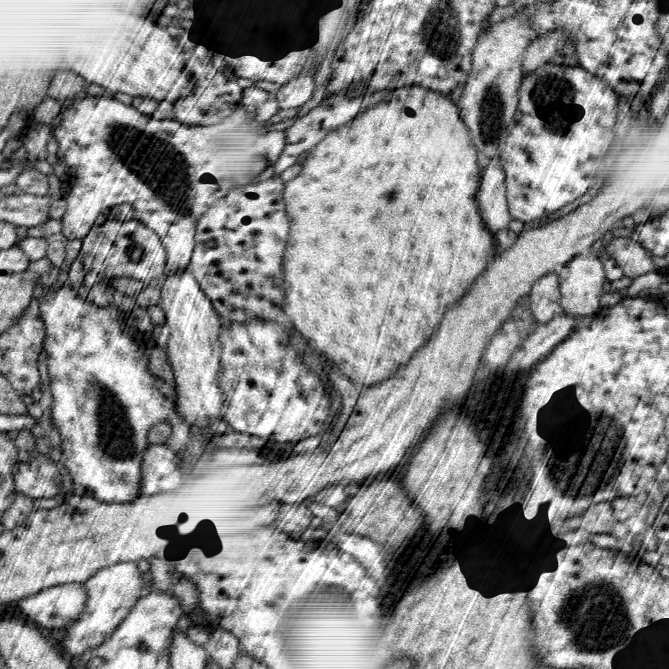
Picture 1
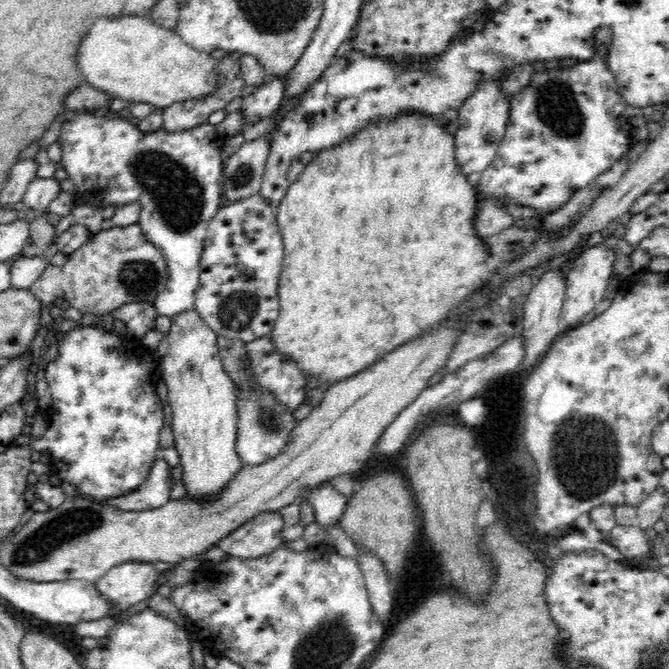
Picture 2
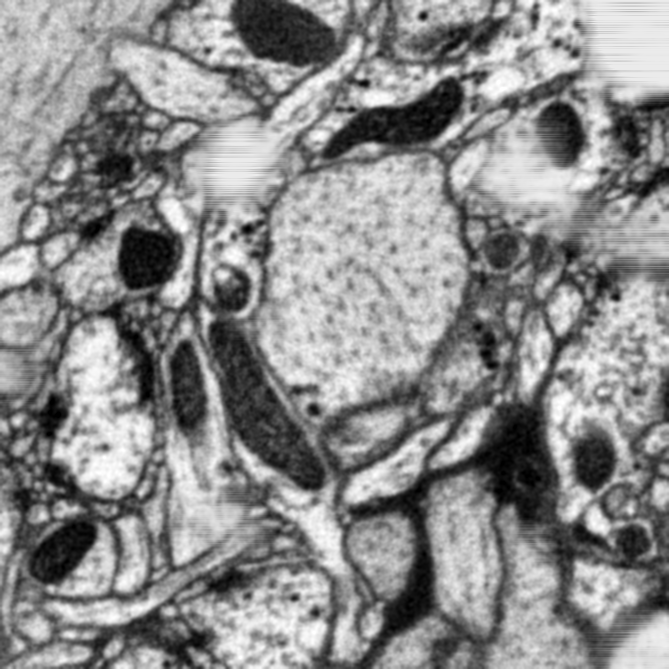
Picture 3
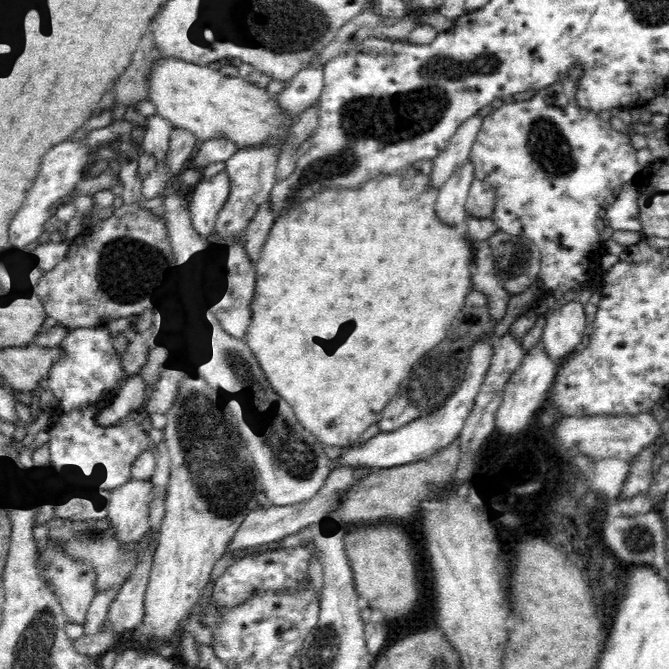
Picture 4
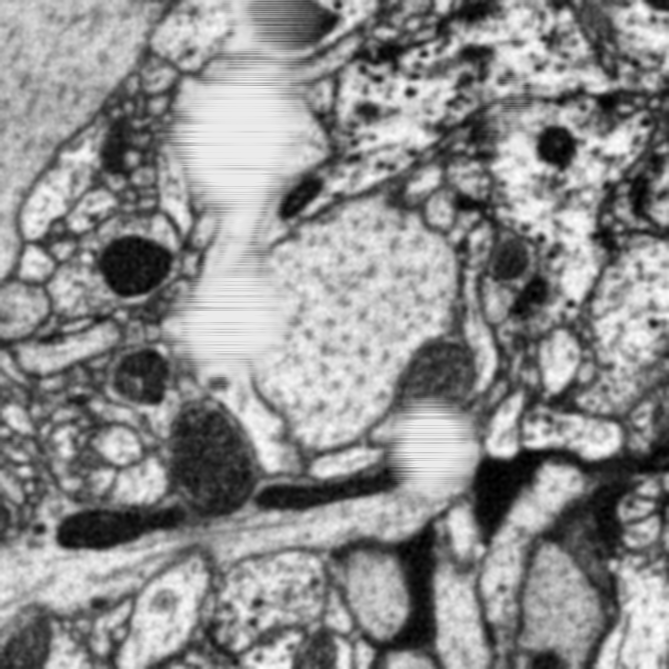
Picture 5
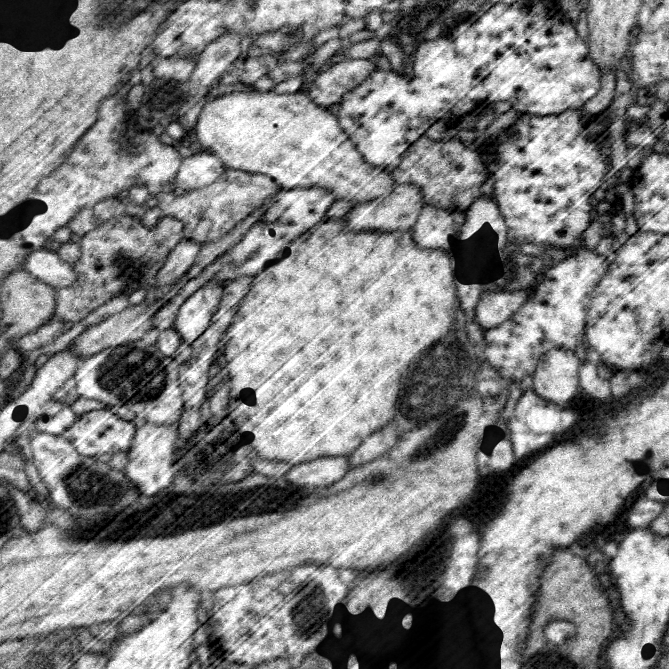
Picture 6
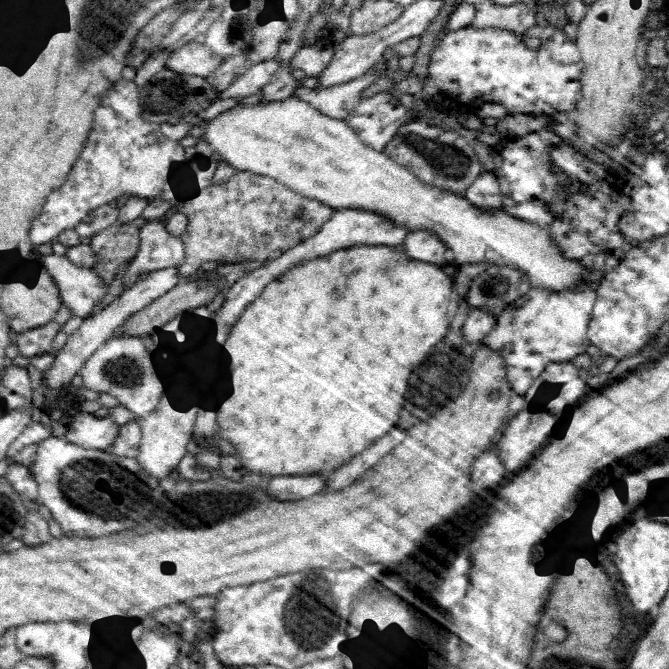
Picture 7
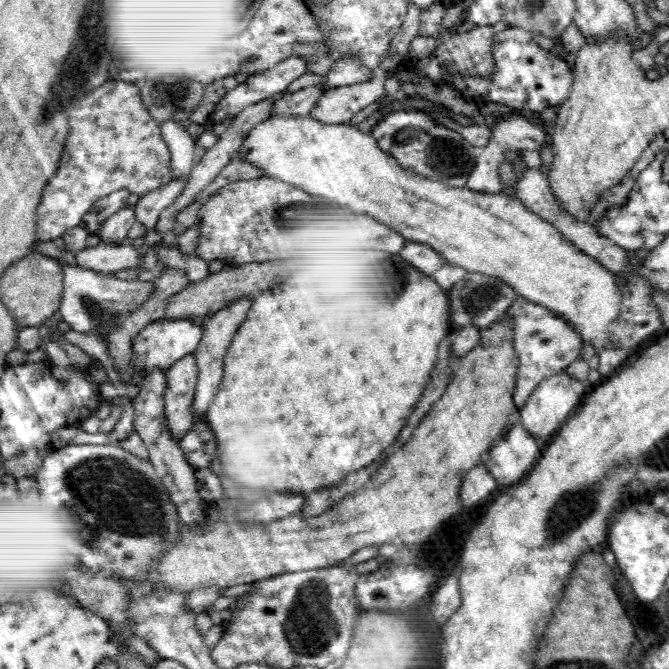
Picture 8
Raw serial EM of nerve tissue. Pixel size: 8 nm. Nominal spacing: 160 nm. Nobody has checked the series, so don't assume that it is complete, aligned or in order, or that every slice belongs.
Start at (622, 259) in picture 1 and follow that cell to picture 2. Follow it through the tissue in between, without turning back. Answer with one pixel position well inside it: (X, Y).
(662, 242)

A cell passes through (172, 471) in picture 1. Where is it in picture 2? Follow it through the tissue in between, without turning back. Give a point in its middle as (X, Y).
(154, 492)

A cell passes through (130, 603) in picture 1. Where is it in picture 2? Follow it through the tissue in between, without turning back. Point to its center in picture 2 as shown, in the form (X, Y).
(133, 582)

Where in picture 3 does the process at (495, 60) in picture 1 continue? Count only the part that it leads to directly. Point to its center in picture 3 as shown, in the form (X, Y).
(466, 166)

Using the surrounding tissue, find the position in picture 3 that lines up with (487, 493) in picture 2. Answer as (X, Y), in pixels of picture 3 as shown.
(495, 504)

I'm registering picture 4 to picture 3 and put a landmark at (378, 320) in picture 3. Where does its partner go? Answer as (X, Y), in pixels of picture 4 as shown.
(375, 328)

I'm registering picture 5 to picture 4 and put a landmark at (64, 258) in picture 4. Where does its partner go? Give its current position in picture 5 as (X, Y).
(68, 253)

